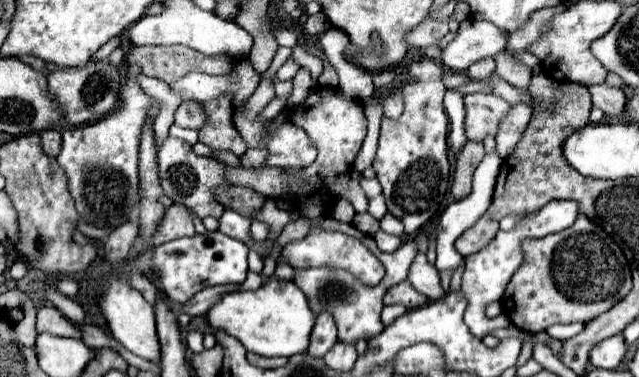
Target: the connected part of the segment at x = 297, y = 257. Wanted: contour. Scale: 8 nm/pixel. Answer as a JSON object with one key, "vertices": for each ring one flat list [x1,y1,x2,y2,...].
{"vertices":[[320,227,312,229,312,233,308,233,308,237,298,239,288,243,282,253,278,255,276,263,284,263,284,265,292,265,298,269,308,269,308,267,322,267,322,265,330,265,336,269,344,269,348,273,352,273,356,279,360,279,364,285,372,285,374,281,380,281,384,277,384,265,380,261,376,261,376,257,354,237,348,237,344,233,338,231,324,231]]}

